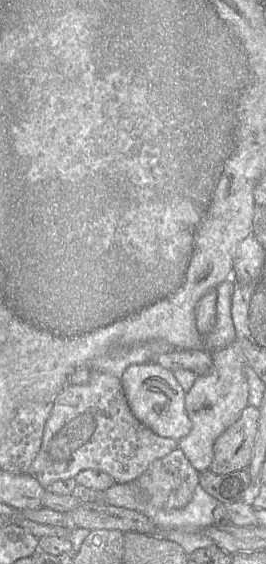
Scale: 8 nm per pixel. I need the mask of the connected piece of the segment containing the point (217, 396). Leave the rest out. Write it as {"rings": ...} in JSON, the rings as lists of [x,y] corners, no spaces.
{"rings":[[[239,343],[212,353],[212,367],[204,375],[198,376],[194,385],[186,393],[185,407],[192,428],[187,436],[179,440],[179,448],[199,473],[209,470],[214,457],[216,439],[241,415],[249,405],[249,385],[245,368],[248,362]]]}

